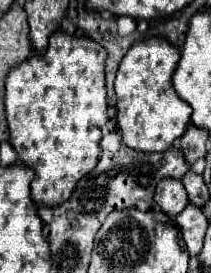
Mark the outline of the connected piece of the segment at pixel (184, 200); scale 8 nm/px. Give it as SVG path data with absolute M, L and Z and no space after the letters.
M161 179L157 189L155 189L155 203L169 215L175 217L183 211L183 207L187 207L189 197L187 191L183 187L181 179Z

